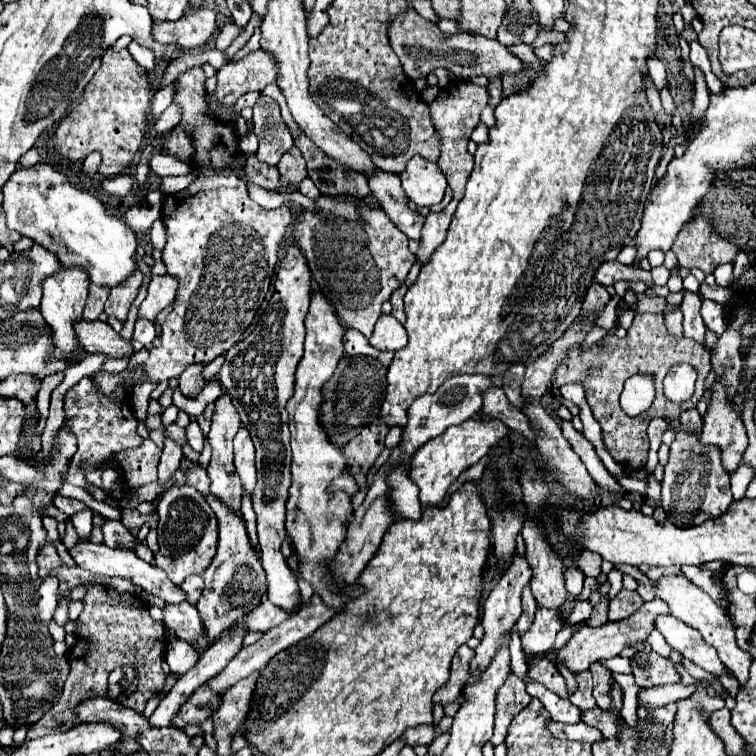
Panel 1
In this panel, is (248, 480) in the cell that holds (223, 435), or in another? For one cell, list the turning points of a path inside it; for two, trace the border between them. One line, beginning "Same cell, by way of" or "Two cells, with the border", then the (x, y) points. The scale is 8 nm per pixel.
Two cells, with the border (242, 427), (240, 427), (234, 439), (234, 463), (242, 482), (243, 492)

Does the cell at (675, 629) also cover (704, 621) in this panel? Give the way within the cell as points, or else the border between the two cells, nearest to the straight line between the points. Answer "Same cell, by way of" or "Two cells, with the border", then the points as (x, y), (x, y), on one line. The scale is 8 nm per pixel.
Two cells, with the border (672, 615), (691, 626), (691, 628), (699, 630), (700, 635), (703, 635), (703, 640), (717, 650), (721, 662), (733, 672), (734, 677)

